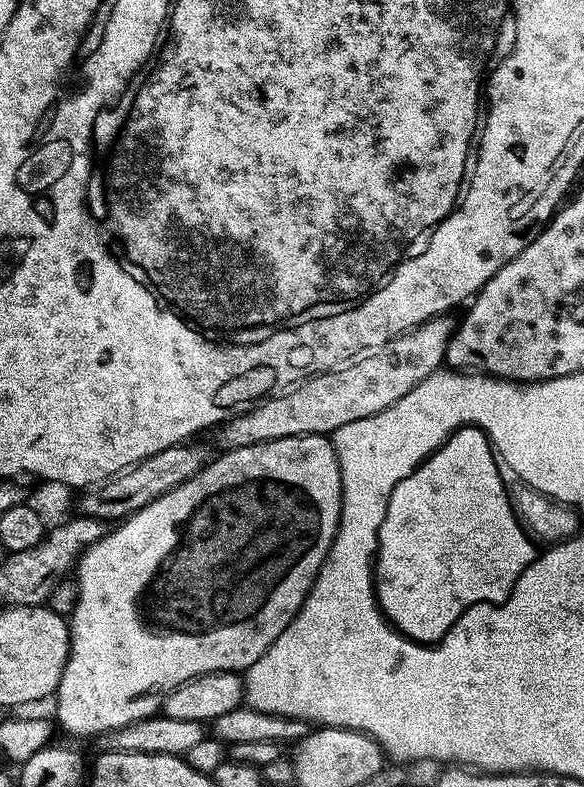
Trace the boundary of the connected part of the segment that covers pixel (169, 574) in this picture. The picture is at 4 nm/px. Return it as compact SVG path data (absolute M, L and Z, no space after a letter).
M327 435L283 436L264 444L234 448L220 455L224 456L209 464L207 461L197 476L162 494L142 510L117 523L102 539L84 548L74 572L78 581L78 600L70 617L68 661L54 693L55 719L58 724L60 719L60 724L66 731L80 732L84 738L103 737L110 732L124 730L133 724L157 717L166 697L186 682L211 672L240 674L251 668L280 637L282 630L286 630L288 623L300 613L304 599L316 582L316 575L320 573L324 559L328 557L332 540L340 526L340 463L332 448L331 439Z

